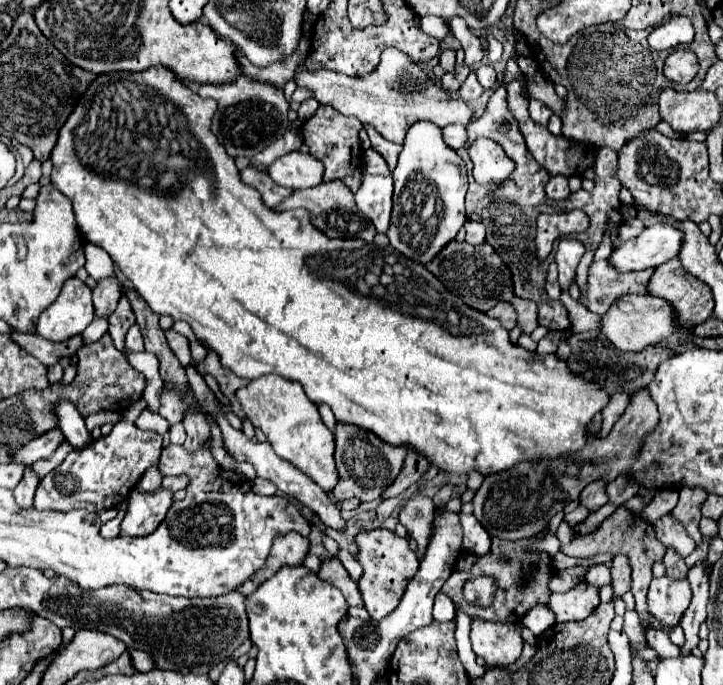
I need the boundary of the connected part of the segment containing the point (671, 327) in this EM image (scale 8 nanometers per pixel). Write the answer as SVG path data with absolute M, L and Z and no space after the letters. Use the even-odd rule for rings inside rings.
M623 295L601 317L601 333L607 335L607 339L621 351L639 351L677 331L679 325L675 325L675 313L671 313L671 307L663 299L651 295Z

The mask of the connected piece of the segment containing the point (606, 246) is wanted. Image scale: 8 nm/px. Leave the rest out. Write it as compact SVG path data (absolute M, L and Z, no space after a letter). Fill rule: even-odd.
M605 229L605 233L603 233L603 241L601 241L599 249L595 251L595 259L597 259L597 261L599 261L599 259L607 259L607 257L611 255L611 251L613 251L613 241L611 241L611 229Z

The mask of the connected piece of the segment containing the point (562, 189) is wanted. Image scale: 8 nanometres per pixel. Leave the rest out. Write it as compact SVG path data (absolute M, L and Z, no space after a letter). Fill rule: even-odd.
M563 175L551 177L545 185L545 193L553 201L563 201L565 197L569 197L571 191L569 191L569 185L567 185L567 177L563 177Z

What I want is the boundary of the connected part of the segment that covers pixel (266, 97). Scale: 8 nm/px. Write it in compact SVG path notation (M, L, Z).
M235 77L223 85L201 85L197 91L201 97L211 97L217 101L217 113L213 115L211 131L225 145L225 151L231 157L251 159L255 153L263 151L267 145L277 141L289 129L289 103L283 97L281 89L273 85L263 85L259 81L247 81L247 77Z

